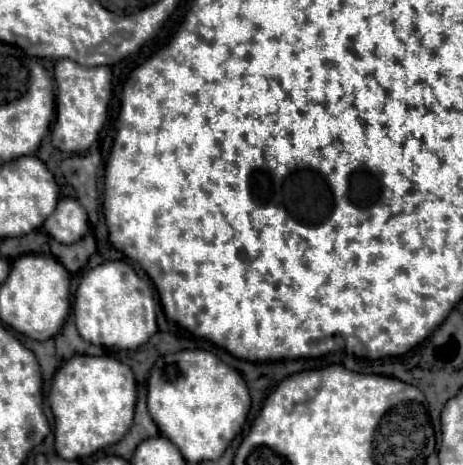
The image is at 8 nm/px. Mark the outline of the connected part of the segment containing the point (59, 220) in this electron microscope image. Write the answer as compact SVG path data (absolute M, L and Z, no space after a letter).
M60 198L54 214L42 226L54 240L62 244L78 242L88 232L86 210L74 198Z

